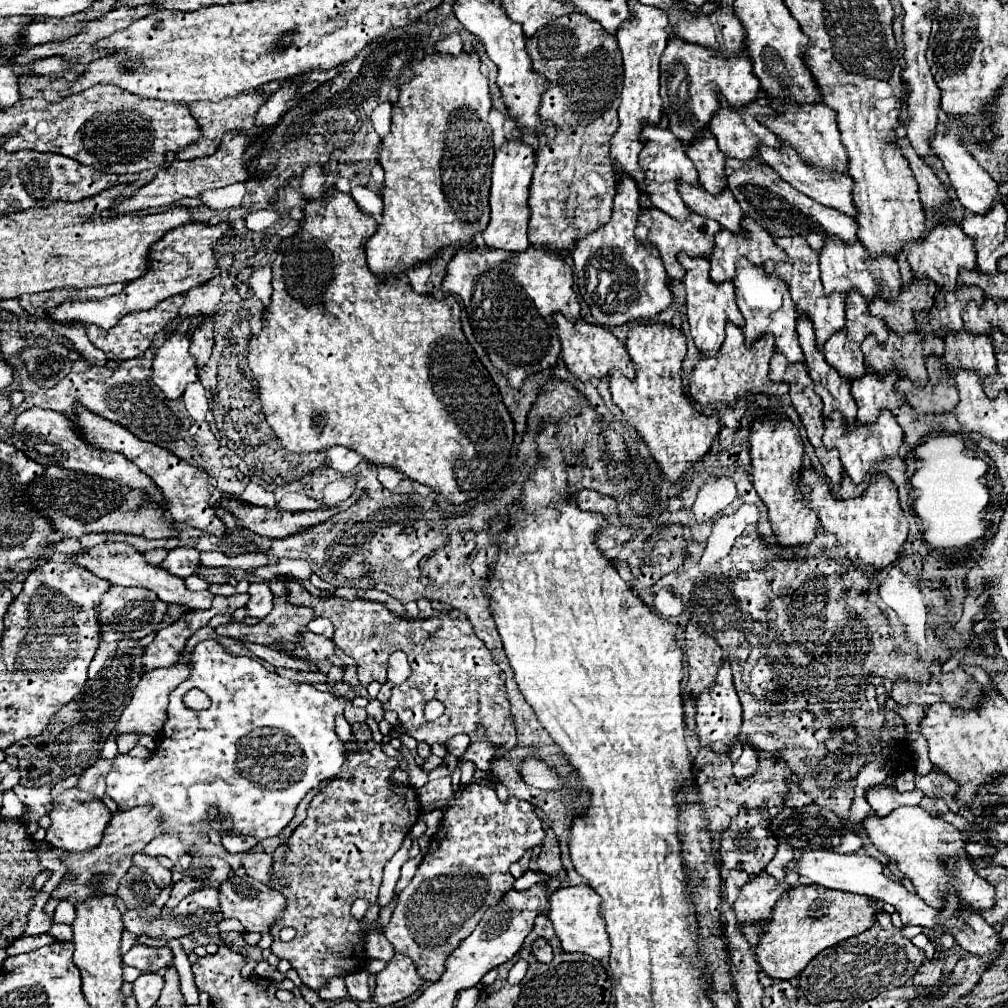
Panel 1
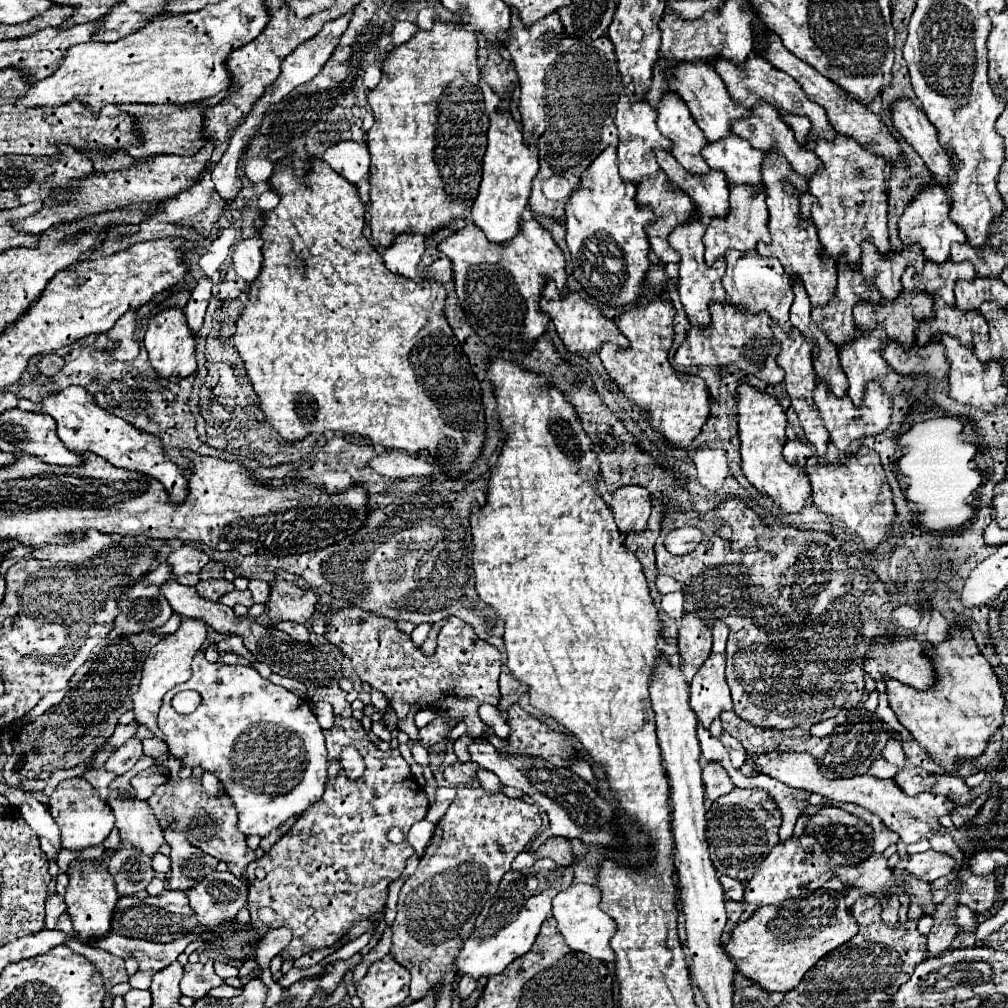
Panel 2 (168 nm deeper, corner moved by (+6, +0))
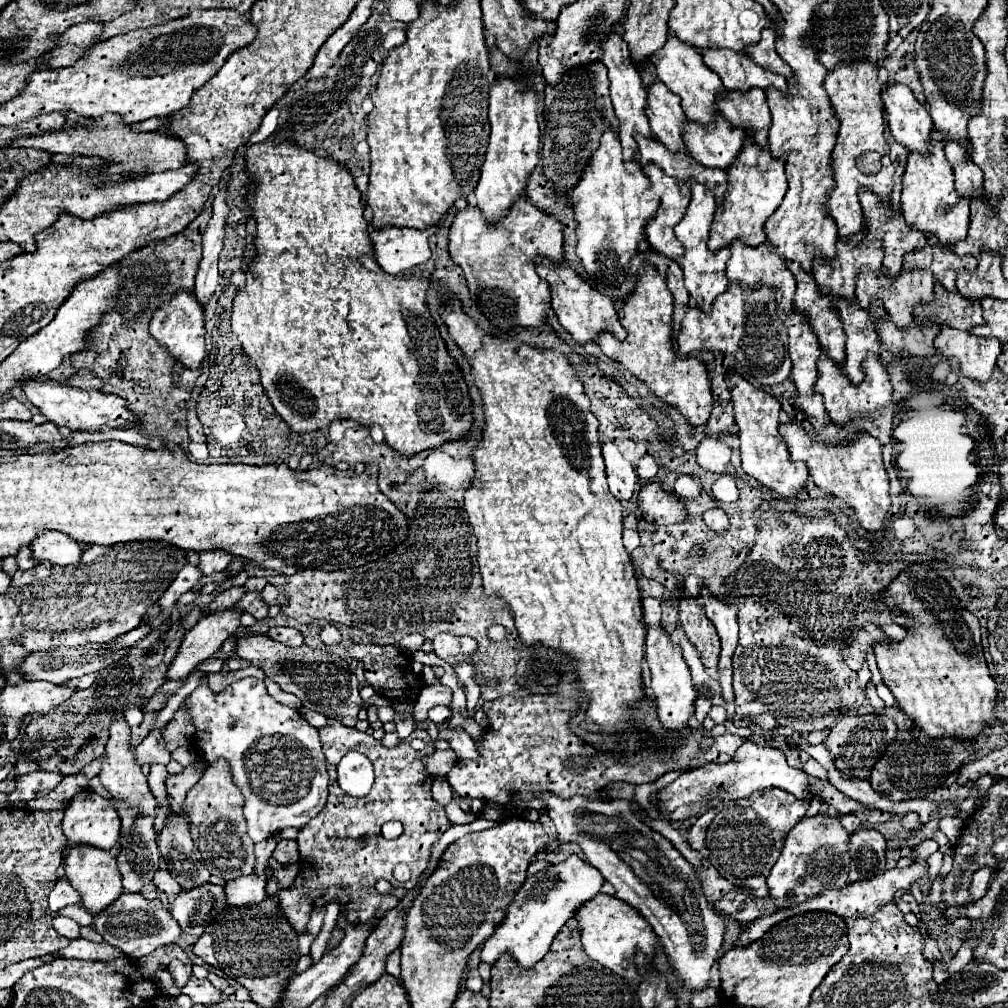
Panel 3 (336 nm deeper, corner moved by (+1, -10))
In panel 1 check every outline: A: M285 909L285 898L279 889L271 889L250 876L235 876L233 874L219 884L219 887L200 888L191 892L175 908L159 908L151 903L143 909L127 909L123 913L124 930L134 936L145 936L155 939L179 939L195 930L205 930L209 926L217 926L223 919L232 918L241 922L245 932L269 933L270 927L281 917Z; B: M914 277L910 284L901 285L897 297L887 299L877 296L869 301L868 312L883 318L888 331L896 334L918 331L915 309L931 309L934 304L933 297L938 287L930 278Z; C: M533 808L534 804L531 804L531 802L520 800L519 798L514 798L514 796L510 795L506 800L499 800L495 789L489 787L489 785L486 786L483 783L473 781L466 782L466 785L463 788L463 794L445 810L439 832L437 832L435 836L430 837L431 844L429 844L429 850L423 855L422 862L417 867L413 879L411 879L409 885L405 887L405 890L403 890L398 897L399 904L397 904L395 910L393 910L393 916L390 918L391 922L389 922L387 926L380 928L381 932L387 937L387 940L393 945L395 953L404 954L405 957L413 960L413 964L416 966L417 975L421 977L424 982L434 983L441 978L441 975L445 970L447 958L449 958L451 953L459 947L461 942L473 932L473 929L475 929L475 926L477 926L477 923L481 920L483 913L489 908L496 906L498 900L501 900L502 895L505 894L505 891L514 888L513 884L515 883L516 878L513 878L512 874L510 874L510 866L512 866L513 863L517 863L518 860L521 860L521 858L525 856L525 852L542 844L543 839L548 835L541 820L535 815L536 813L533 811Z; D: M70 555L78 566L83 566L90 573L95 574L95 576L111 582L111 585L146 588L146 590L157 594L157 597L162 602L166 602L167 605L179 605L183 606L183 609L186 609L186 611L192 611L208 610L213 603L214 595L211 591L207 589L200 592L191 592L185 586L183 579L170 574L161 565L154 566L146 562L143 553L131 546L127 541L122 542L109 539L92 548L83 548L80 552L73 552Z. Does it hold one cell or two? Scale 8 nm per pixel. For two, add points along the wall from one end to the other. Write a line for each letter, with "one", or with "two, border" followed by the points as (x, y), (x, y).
A: two, border (216, 888), (217, 908), (223, 918)
B: one
C: one
D: one

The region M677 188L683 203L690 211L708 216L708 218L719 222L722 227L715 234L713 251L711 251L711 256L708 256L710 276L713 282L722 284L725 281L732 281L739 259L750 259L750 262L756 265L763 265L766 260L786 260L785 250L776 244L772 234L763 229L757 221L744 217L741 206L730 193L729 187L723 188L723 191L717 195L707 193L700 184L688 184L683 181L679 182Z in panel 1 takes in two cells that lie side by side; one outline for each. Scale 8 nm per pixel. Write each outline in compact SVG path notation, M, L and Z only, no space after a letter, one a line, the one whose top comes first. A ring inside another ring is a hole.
M679 182L677 188L681 199L688 209L696 214L708 216L729 232L740 231L744 215L729 187L723 188L720 194L709 194L700 184Z
M743 217L740 231L729 232L725 228L720 228L716 232L713 251L711 251L711 256L708 256L708 259L710 263L710 276L713 282L722 284L725 281L732 281L739 259L750 259L750 262L753 264L763 265L766 260L786 260L786 252L776 244L772 234L763 229L757 221L749 217Z

